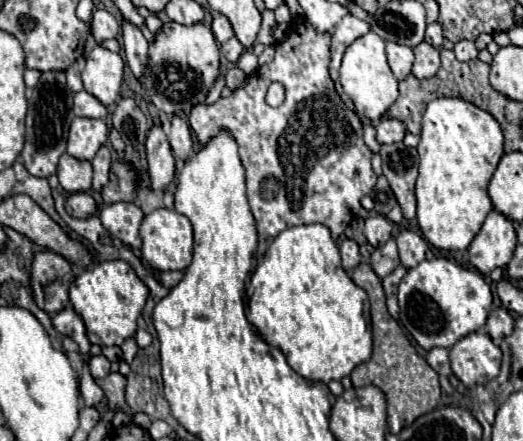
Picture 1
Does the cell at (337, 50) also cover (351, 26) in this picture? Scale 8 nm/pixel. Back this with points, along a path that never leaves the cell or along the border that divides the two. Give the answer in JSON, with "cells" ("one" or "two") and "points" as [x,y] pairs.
{"cells":"one","points":[[340,34]]}

